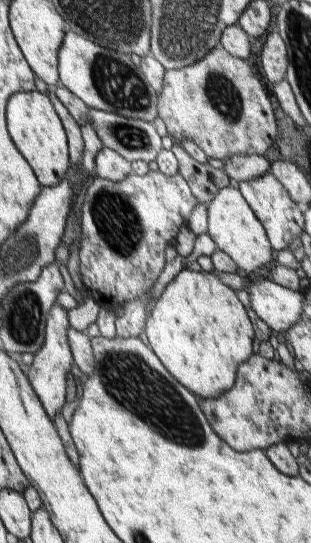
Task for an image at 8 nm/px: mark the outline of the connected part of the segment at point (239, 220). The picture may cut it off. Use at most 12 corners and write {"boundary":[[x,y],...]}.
{"boundary":[[236,184],[206,205],[207,233],[246,273],[272,259],[266,230]]}

